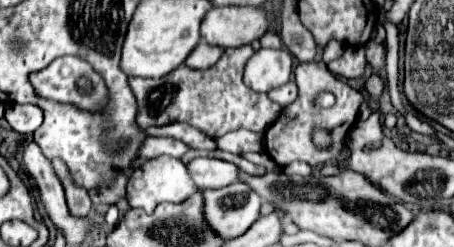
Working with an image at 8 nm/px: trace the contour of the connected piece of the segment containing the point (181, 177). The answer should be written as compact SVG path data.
M152 158L144 166L136 168L132 178L128 180L128 204L132 208L140 208L150 214L162 202L184 202L190 198L198 186L194 184L186 164L178 158Z

